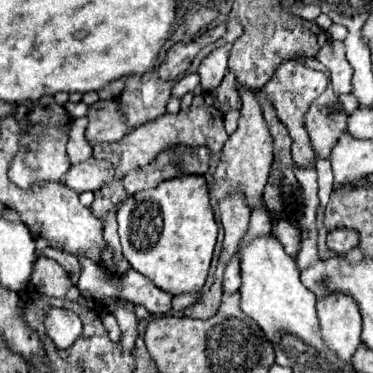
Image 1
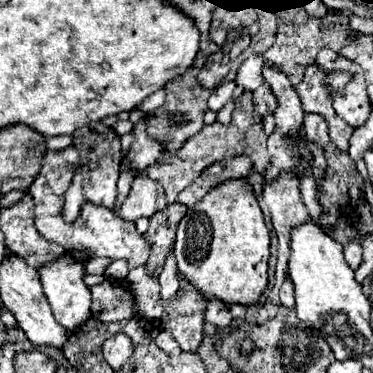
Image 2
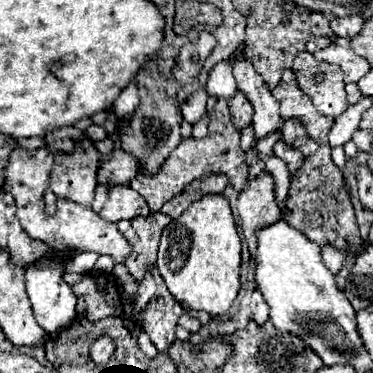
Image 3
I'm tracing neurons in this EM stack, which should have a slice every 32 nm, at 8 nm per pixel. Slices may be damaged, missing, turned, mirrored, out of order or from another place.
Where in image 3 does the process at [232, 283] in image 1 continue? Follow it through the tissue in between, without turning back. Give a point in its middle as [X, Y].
[259, 307]

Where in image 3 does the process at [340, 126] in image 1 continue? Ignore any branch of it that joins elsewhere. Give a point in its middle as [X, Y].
[330, 99]

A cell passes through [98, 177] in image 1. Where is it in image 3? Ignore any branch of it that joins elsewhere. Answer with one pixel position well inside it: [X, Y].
[127, 203]

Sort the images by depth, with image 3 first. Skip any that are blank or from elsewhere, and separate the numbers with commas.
3, 2, 1

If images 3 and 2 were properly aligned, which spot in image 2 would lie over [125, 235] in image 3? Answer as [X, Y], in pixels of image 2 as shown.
[143, 236]

